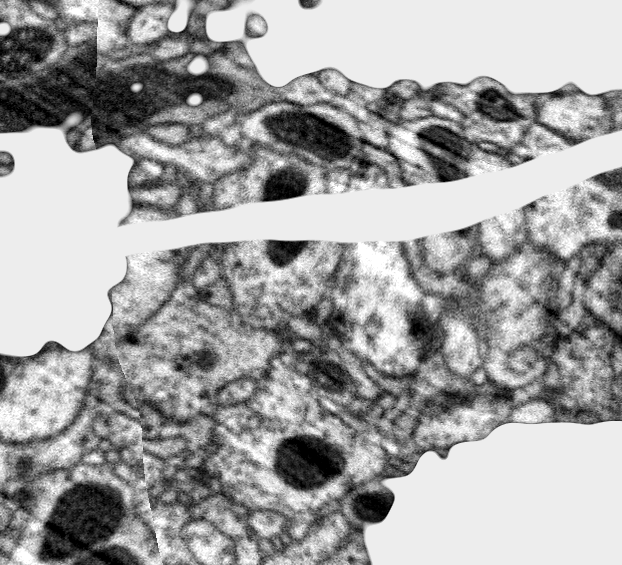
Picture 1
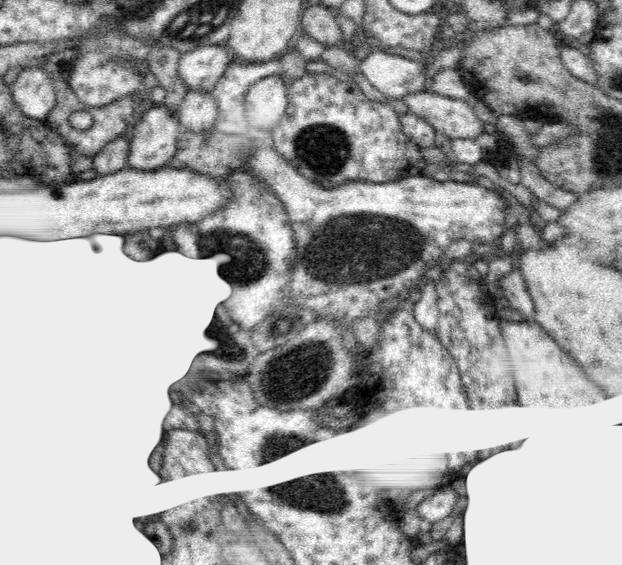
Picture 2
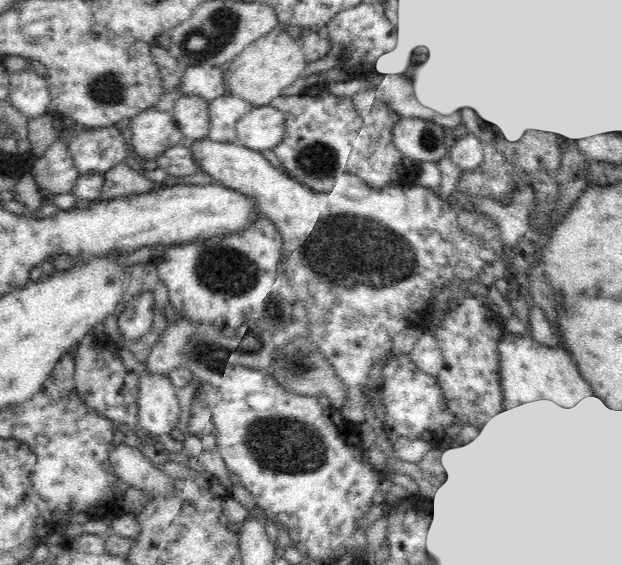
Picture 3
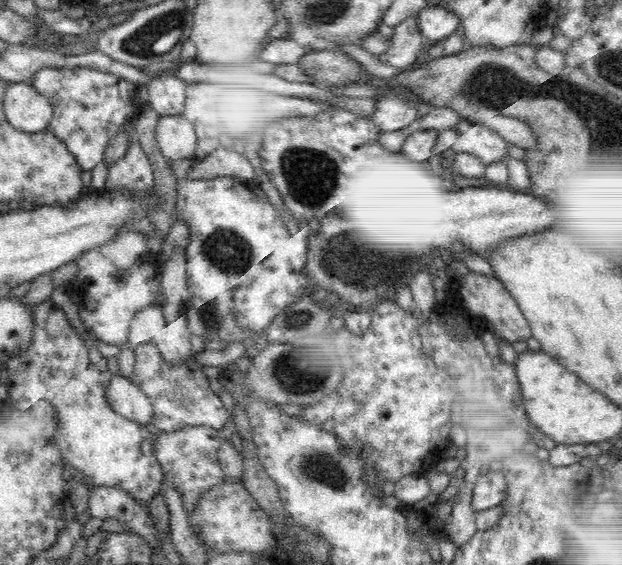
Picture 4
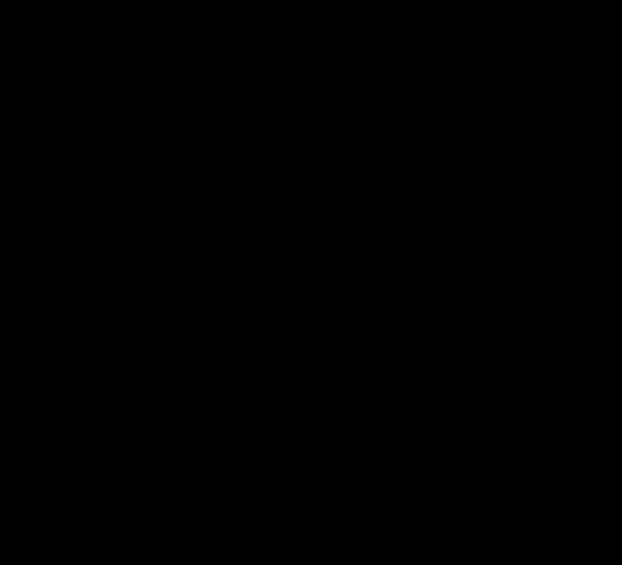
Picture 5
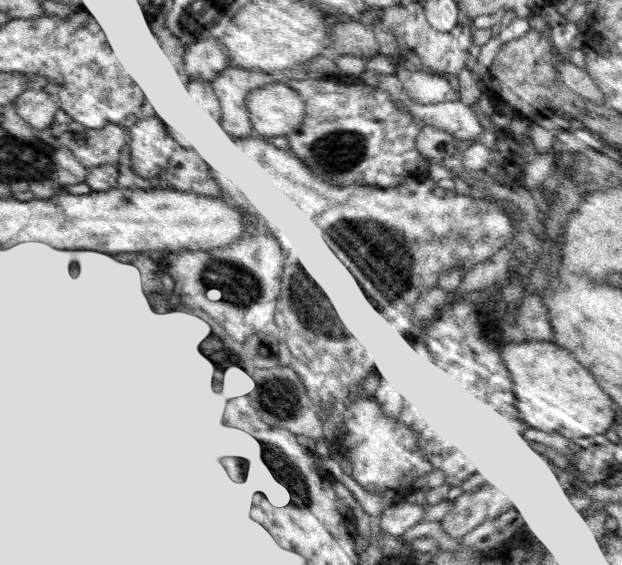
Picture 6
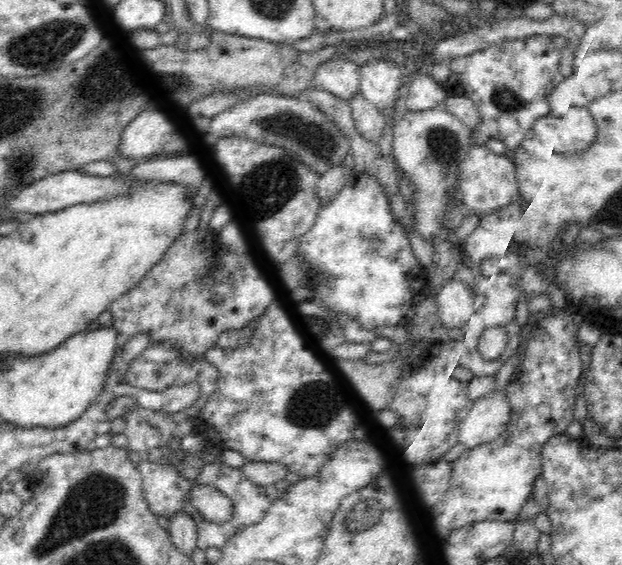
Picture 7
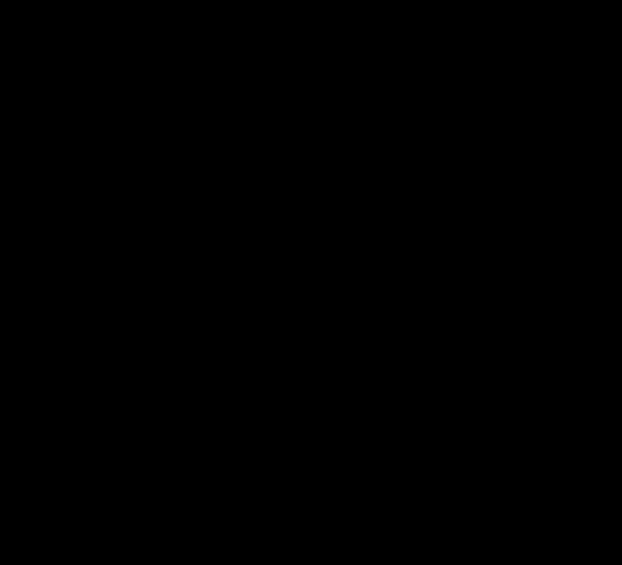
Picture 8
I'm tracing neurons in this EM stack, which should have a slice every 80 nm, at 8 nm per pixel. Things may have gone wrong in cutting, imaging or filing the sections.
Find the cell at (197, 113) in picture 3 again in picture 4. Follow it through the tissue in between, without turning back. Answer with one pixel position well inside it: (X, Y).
(176, 137)

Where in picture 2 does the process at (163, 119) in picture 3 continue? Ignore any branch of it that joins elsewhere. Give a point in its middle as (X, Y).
(154, 137)

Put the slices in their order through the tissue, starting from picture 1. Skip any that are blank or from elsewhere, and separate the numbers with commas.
1, 7, 4, 2, 6, 3

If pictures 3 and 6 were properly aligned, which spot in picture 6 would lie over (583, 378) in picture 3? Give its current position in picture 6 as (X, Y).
(584, 369)

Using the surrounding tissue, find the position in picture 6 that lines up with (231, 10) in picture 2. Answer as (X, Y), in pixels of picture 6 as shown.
(227, 9)

